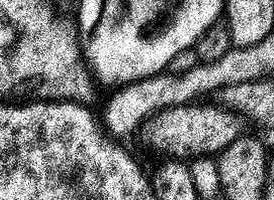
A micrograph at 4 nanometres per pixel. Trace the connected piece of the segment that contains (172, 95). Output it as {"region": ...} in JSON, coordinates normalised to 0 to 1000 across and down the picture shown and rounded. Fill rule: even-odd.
{"region":[[[898,235],[858,240],[814,275],[807,295],[719,330],[672,375],[631,380],[588,365],[551,395],[515,400],[500,420],[467,425],[438,445],[398,510],[391,560],[376,575],[376,620],[409,695],[434,710],[485,685],[515,640],[584,560],[646,530],[701,525],[726,485],[814,455],[836,430],[901,415],[894,380],[880,380],[880,330],[894,340]],[[865,360],[865,370],[858,370]],[[865,380],[865,390],[858,390]]]}

